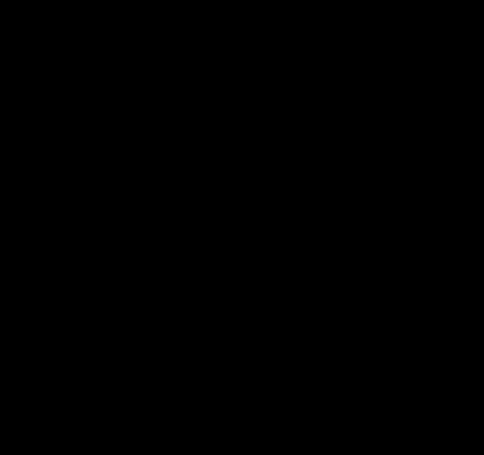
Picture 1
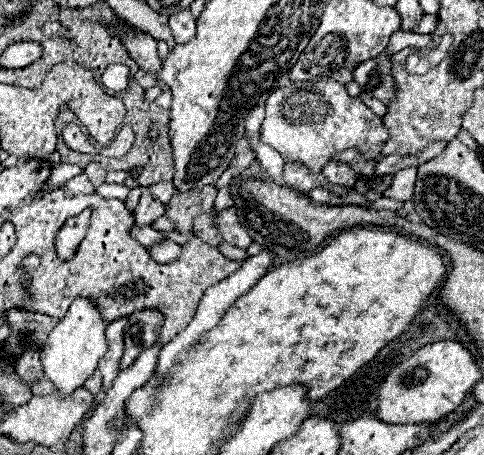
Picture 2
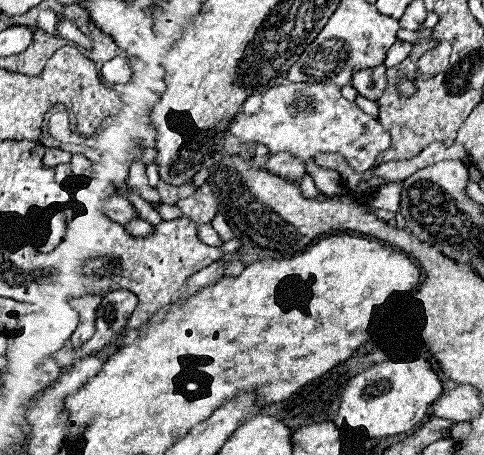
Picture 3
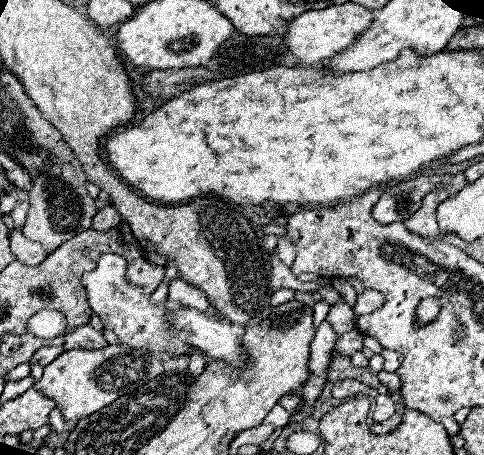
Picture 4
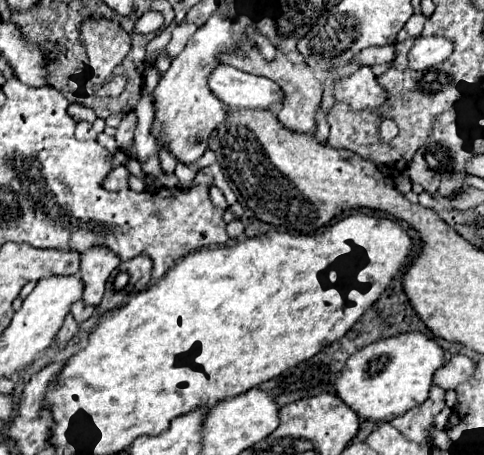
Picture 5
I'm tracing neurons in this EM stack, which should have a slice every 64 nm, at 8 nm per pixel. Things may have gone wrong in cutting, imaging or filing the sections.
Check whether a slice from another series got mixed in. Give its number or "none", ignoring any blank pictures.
none

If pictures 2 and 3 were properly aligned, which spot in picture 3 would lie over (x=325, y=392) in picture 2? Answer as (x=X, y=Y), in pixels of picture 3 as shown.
(x=292, y=389)

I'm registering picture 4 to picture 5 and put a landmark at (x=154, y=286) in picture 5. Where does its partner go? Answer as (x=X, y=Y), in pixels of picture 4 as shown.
(x=377, y=188)

